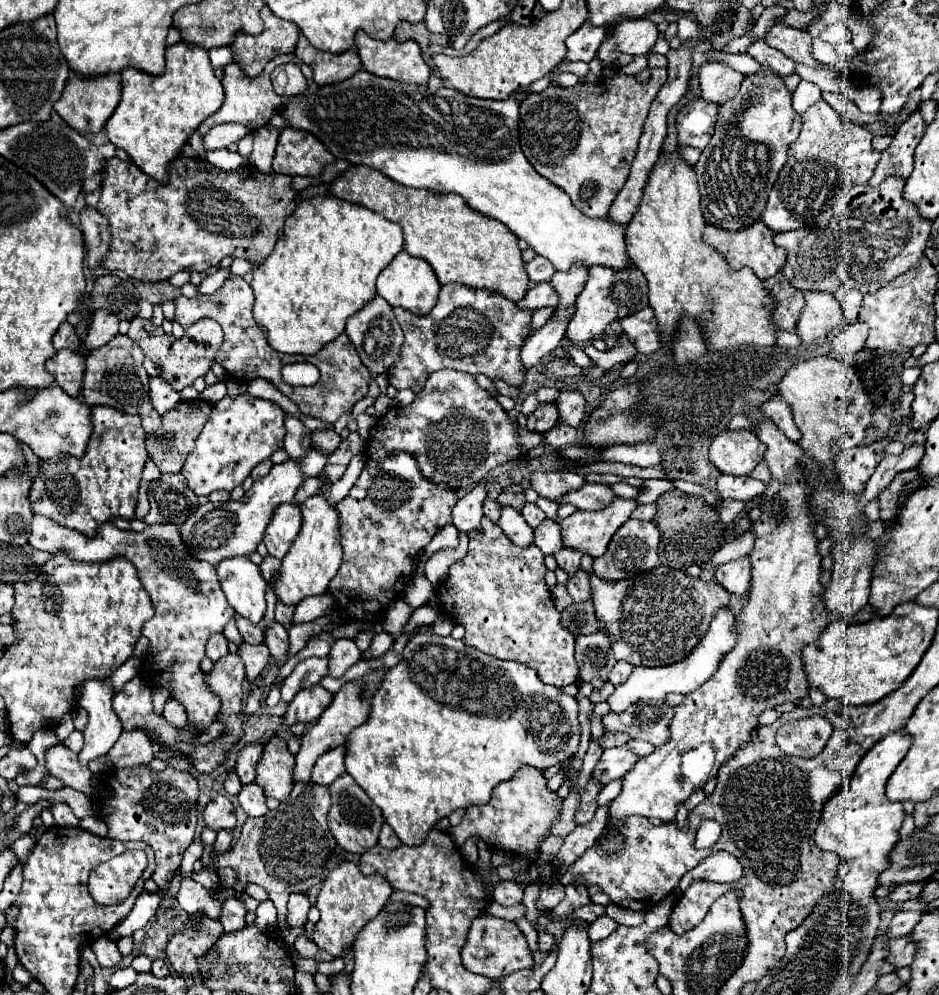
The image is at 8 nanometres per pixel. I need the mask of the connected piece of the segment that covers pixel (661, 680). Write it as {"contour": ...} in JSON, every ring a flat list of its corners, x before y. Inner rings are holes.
{"contour":[[722,607,720,611,716,611,716,615,712,617,712,623,706,631,706,635,700,639,700,643,692,649,692,653,672,665,664,665,664,667,634,667,632,677,628,677,626,683,618,685,616,691,608,697,610,701,610,709,612,711,624,711,628,709,628,705,638,703,638,701,658,701,664,699,668,693,690,693,696,687,700,687,700,683,704,683,712,673,716,673,720,659,724,659,726,651,732,649,736,645,736,629,738,629,738,617,734,613,734,609]]}

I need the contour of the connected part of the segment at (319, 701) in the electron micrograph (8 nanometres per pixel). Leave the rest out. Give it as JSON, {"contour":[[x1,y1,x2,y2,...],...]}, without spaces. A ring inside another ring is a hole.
{"contour":[[308,687,296,695,286,709,284,715,284,725,294,725,294,723,314,723,322,711,330,705,332,693,326,691,324,687]]}

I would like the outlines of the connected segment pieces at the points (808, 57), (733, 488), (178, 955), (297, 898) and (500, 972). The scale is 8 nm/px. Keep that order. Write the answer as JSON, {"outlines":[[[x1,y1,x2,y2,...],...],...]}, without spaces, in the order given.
{"outlines":[[[774,23,774,27,764,37,764,41,770,47,780,49,784,55,792,57,796,63,804,63,814,69,824,67,824,63,820,63,818,59,812,57,812,35,808,31,792,29,782,23]],[[720,473,718,477,718,493,722,499,742,499,742,501,750,501,752,497,764,493,764,483,752,477,738,477,738,475,726,475]],[[202,917,200,933,196,933,190,925,186,925,184,931,176,933,170,939,168,949,166,949,166,959,176,969,176,973,192,973,196,977,198,975,198,971,196,971,198,957,208,953,220,935,222,935,220,921]],[[292,893,288,899,288,915,286,923,290,927,302,927,306,923,306,915,310,909,310,901,304,893]],[[482,913,472,921,470,931,468,931,468,941,462,947,460,955,462,955,462,963,472,973,480,973,490,979,500,979,504,975,518,971,518,969,532,969,534,967,532,951,528,949,526,939,524,939,522,931,518,929,518,925,514,921,496,919,494,915,488,915,488,913]]]}

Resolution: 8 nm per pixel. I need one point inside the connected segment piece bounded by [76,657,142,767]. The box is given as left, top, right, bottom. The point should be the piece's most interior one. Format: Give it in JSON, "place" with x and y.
{"place":[104,727]}

